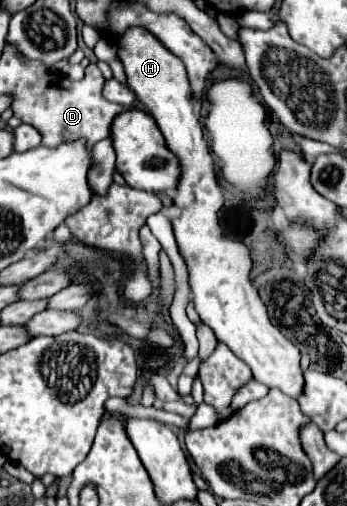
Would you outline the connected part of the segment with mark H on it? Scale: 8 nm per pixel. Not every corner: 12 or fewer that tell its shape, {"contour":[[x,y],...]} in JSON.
{"contour":[[143,26],[117,46],[181,160],[173,196],[193,304],[257,382],[301,398],[299,348],[221,232],[223,192],[185,64]]}

